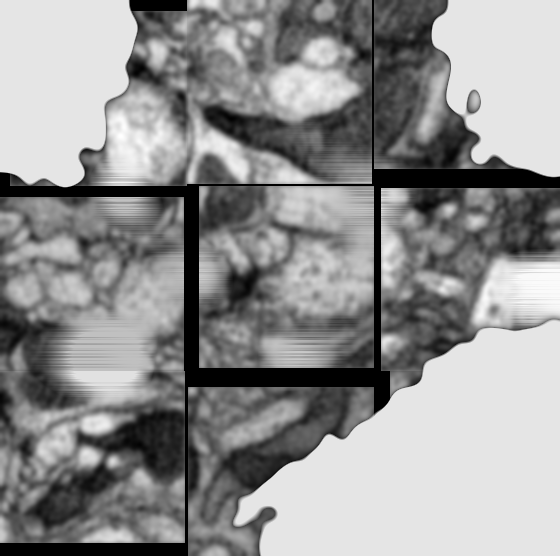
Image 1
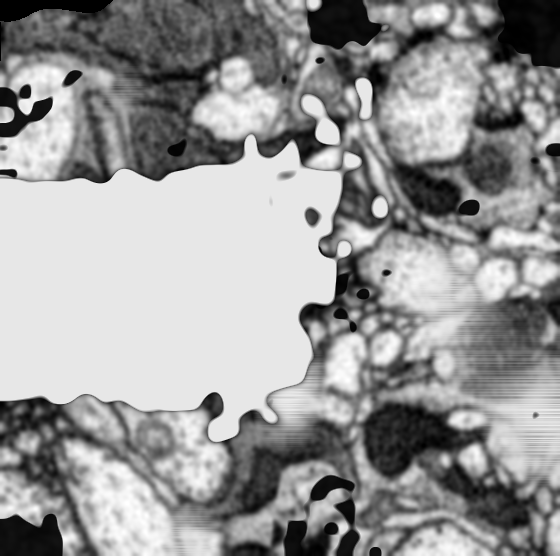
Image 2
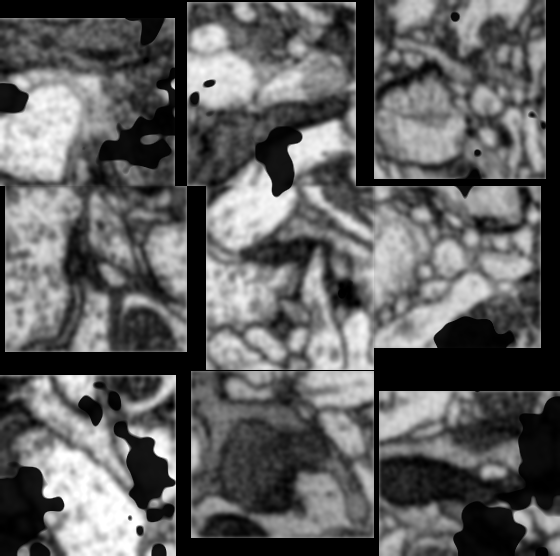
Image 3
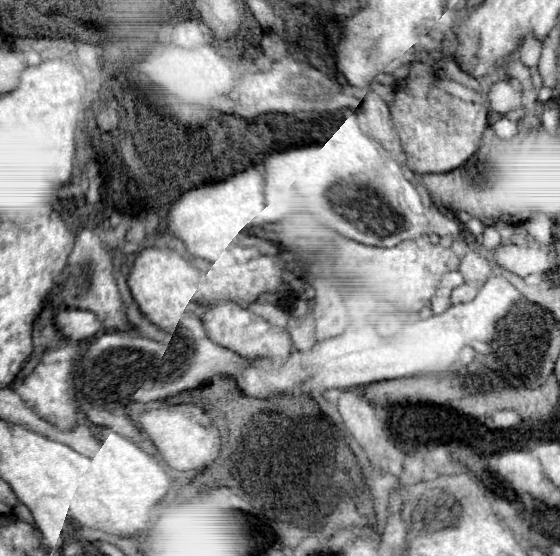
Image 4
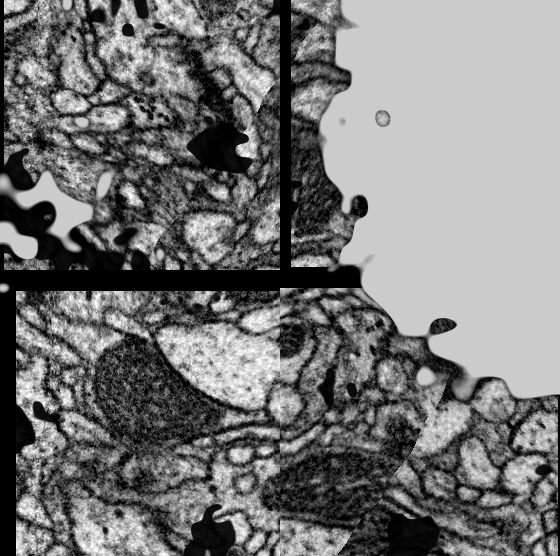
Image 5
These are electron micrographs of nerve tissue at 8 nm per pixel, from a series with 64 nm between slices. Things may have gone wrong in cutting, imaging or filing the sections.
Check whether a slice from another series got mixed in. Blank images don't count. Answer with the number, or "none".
5

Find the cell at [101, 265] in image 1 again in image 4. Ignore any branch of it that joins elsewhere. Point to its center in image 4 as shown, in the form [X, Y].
[475, 268]

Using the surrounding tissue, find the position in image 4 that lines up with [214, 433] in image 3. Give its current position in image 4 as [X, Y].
[234, 428]

